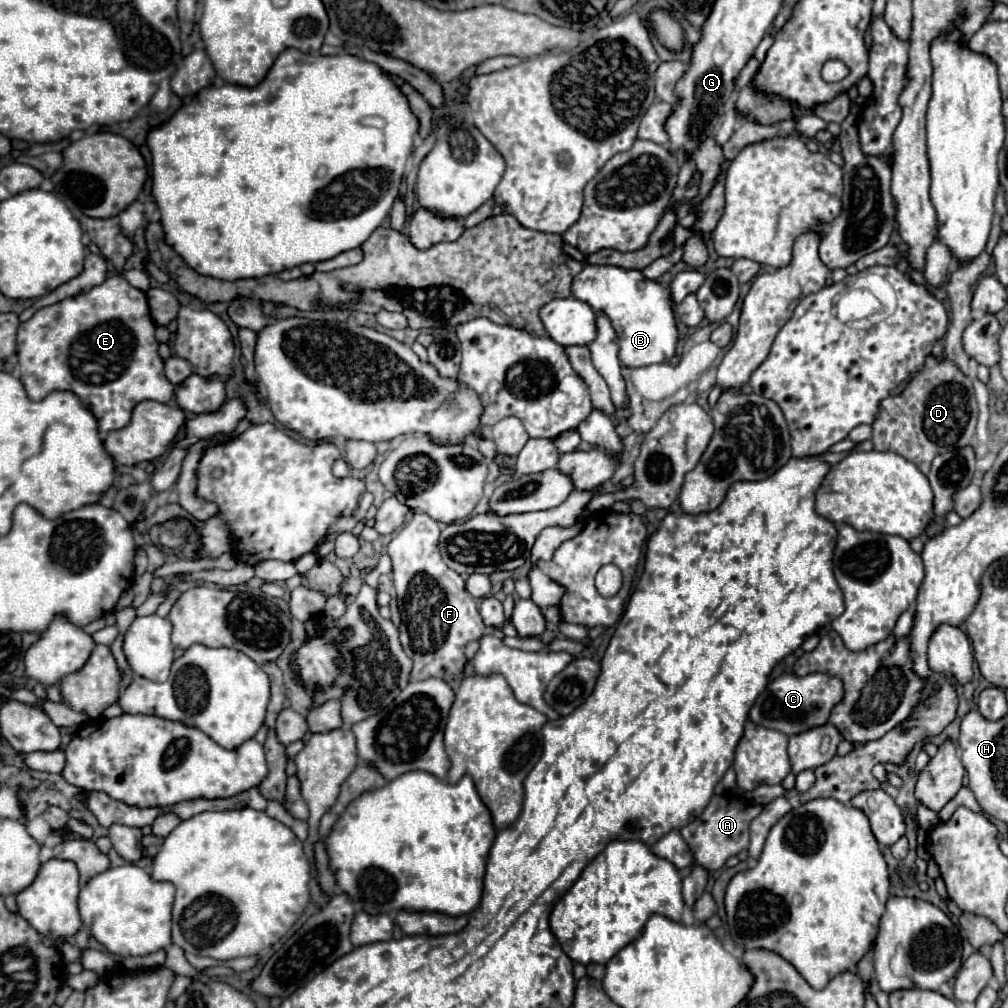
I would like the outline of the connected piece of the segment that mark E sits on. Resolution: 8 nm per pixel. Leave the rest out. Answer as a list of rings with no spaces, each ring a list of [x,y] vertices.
[[[122,275],[108,277],[102,285],[96,285],[88,293],[68,297],[56,305],[42,307],[32,319],[18,327],[18,365],[20,379],[32,401],[42,401],[56,389],[74,391],[96,415],[100,431],[122,429],[132,409],[146,399],[168,403],[174,397],[174,385],[164,375],[164,361],[158,355],[158,341],[154,337],[154,323],[146,295],[132,287]]]

